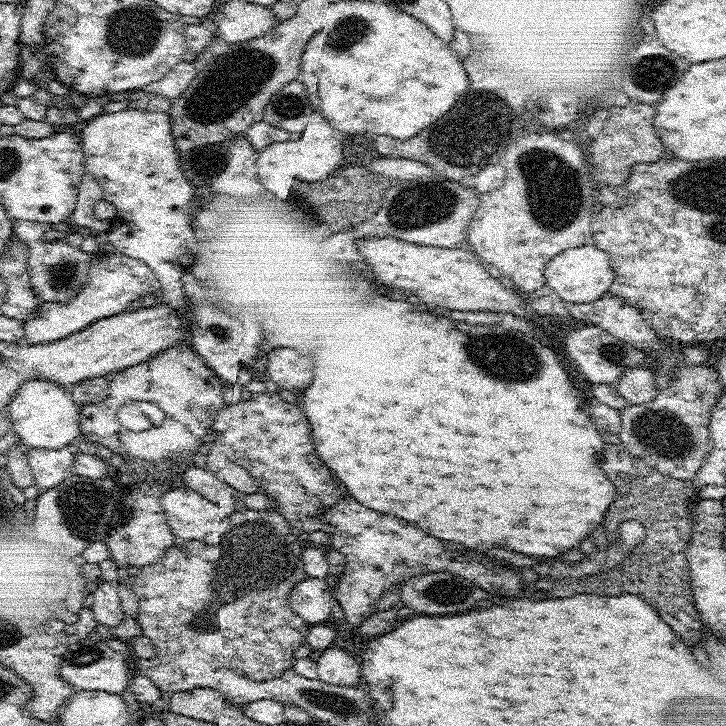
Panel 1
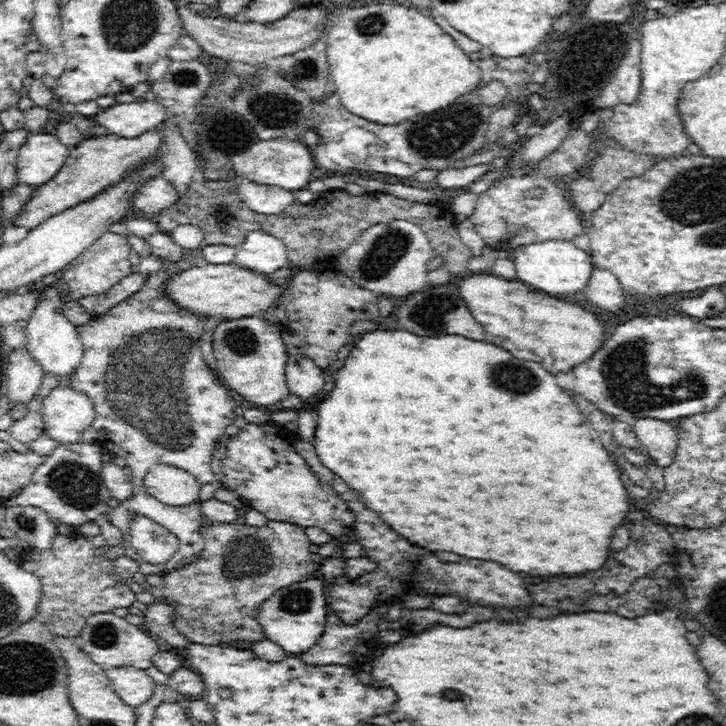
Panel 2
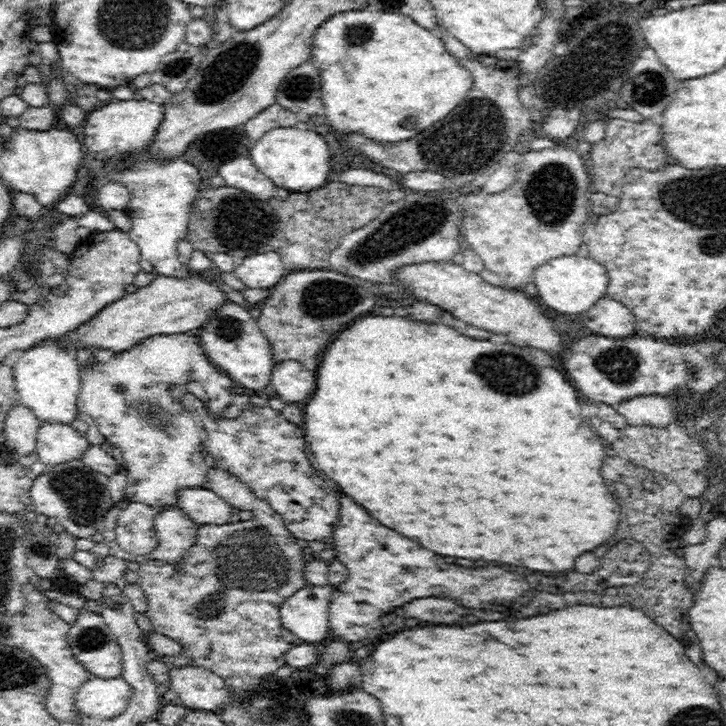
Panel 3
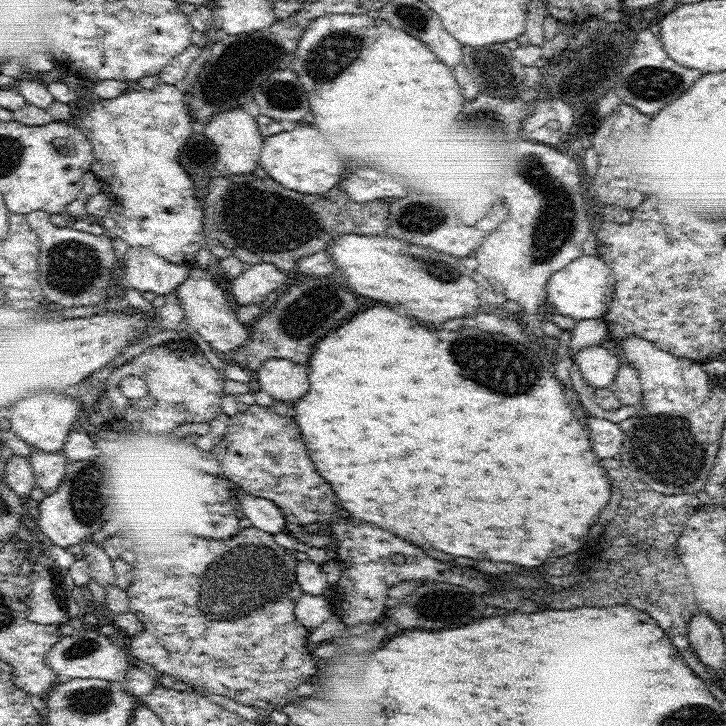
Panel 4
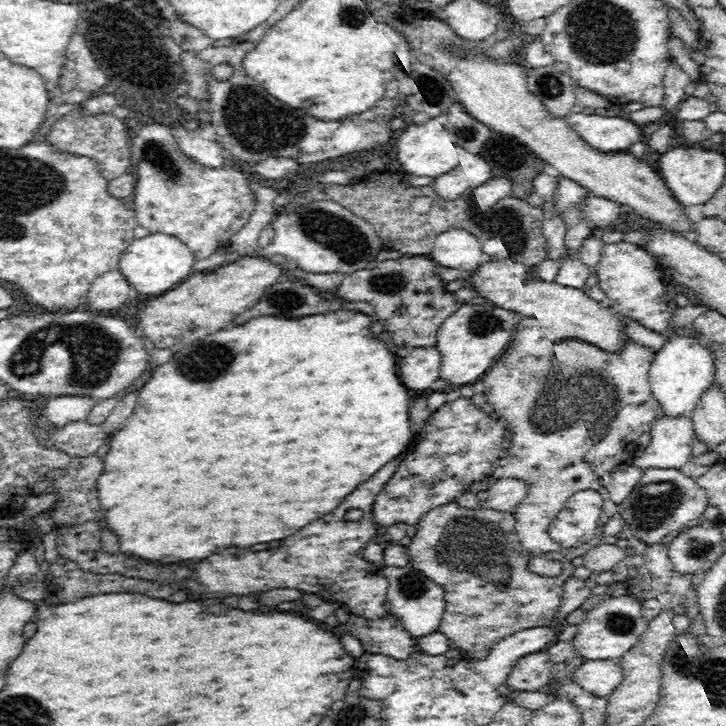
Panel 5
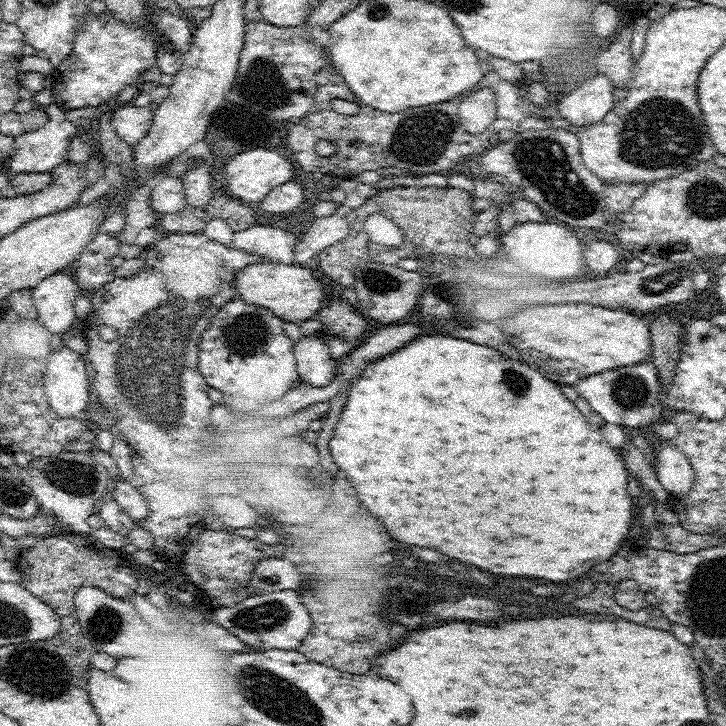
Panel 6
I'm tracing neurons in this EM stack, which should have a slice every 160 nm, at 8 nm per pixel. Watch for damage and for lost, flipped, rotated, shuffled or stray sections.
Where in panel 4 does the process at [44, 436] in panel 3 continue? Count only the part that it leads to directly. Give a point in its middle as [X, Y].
[51, 469]

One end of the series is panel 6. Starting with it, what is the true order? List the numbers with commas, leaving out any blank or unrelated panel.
6, 2, 5, 3, 1, 4

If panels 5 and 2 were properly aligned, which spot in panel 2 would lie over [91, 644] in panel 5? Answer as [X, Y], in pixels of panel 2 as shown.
[627, 657]

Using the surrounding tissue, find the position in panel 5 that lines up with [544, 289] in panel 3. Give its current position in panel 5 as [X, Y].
[174, 276]

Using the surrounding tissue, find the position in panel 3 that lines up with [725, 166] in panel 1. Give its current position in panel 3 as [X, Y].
[723, 178]

